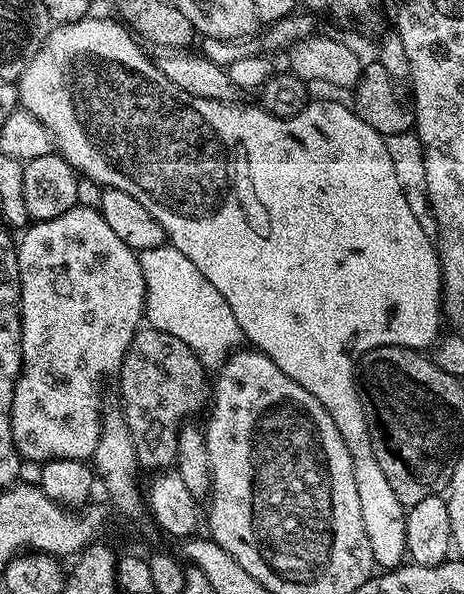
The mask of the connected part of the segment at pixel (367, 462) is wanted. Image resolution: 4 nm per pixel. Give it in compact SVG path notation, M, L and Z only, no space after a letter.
M87 16L79 22L69 22L67 26L55 25L38 55L26 65L26 71L18 77L18 100L21 109L32 112L40 124L44 124L54 137L57 153L66 159L83 178L91 178L103 188L128 192L150 215L162 225L163 235L169 245L175 246L206 277L208 284L228 300L228 308L236 316L245 341L268 355L284 372L292 376L300 388L312 392L320 404L332 416L348 456L352 456L352 476L356 476L356 492L360 495L360 517L364 520L364 532L368 535L368 544L372 547L375 567L383 571L403 565L406 553L406 512L407 507L392 492L388 476L376 461L376 452L372 452L372 440L366 437L366 417L362 399L358 396L356 371L359 361L370 350L381 346L403 346L409 350L426 352L437 343L440 337L438 325L444 322L442 308L442 263L438 261L435 239L422 227L420 219L414 215L406 194L402 191L402 182L398 179L398 170L394 167L394 158L386 147L387 139L376 128L364 124L360 116L349 105L342 102L318 102L312 100L300 112L291 118L277 118L266 110L254 106L238 107L238 104L204 100L188 96L176 88L162 75L157 65L141 50L139 39L121 21L110 18Z

